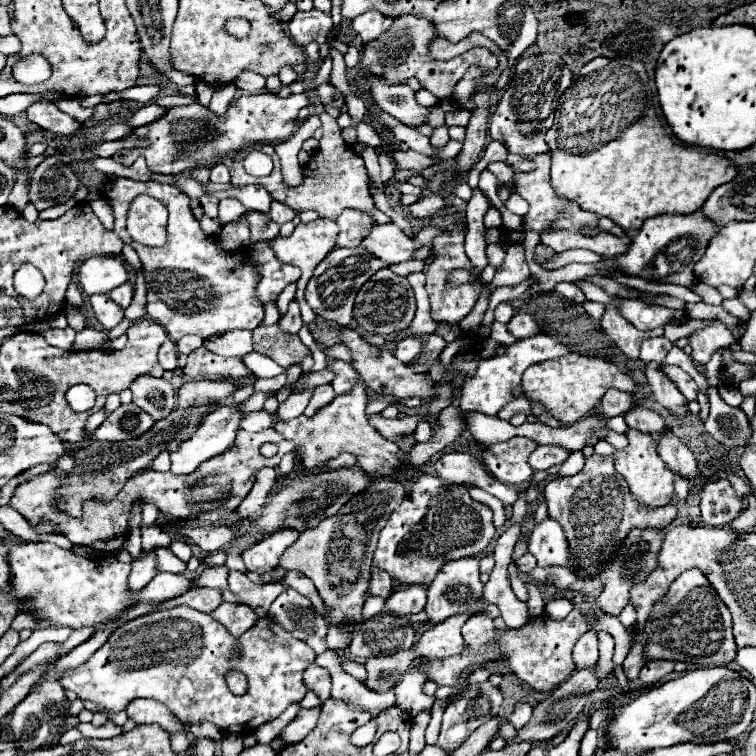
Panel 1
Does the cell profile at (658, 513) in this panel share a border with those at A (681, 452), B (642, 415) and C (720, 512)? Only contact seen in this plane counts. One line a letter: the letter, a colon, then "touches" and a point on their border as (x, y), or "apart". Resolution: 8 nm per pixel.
A: apart
B: apart
C: apart

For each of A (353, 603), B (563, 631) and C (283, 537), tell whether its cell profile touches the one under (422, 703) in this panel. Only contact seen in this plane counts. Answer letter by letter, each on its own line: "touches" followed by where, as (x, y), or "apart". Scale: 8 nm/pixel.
A: apart
B: touches (424, 672)
C: apart

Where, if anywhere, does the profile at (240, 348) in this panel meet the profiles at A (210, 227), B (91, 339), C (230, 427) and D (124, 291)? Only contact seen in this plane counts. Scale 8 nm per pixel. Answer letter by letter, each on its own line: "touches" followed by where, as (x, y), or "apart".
A: apart
B: apart
C: apart
D: apart

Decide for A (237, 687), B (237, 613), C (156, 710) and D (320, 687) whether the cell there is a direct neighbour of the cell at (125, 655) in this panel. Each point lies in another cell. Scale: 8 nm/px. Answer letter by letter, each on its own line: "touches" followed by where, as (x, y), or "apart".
A: touches (227, 684)
B: touches (227, 629)
C: touches (162, 704)
D: touches (303, 674)

